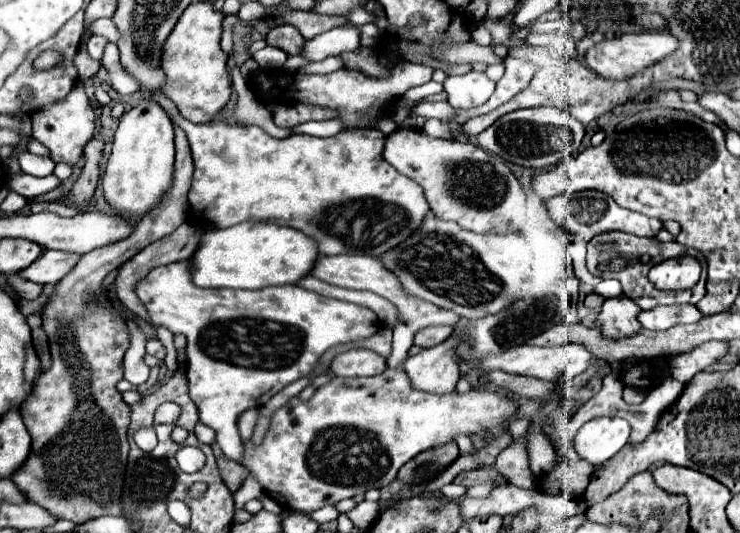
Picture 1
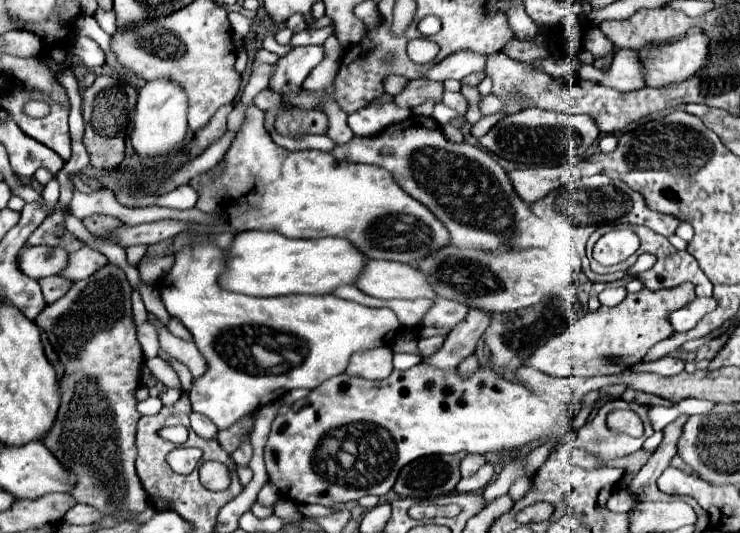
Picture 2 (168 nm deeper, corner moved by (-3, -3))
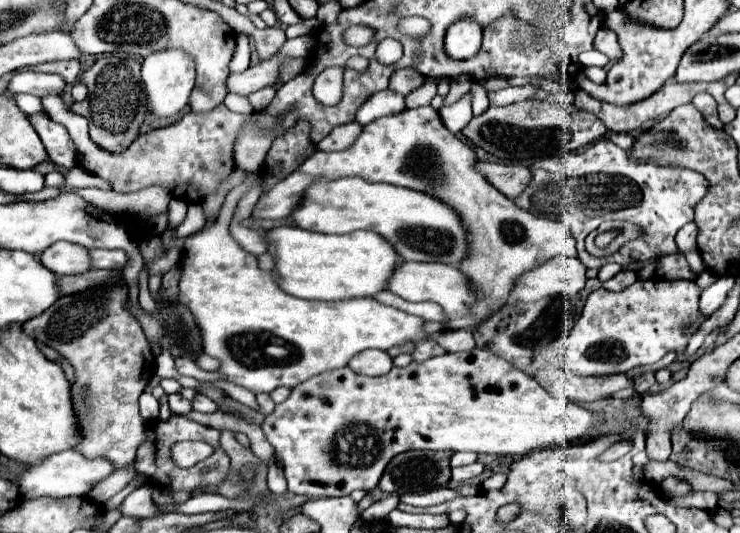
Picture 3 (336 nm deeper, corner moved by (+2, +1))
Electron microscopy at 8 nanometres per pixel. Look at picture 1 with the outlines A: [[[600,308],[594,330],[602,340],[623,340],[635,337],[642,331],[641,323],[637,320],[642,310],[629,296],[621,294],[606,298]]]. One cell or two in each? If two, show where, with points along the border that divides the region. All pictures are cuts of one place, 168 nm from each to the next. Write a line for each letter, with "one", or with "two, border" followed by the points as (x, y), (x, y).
A: one

